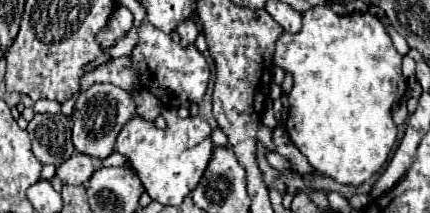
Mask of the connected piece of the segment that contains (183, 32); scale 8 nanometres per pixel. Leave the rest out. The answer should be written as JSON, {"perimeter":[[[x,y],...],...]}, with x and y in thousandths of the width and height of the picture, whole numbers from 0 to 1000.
{"perimeter":[[[451,85],[428,94],[423,113],[414,113],[409,150],[419,160],[423,197],[433,197],[433,216],[437,216],[437,207],[451,207],[451,188],[456,188],[456,169],[460,169],[460,122],[456,122],[456,94],[451,94]]]}

